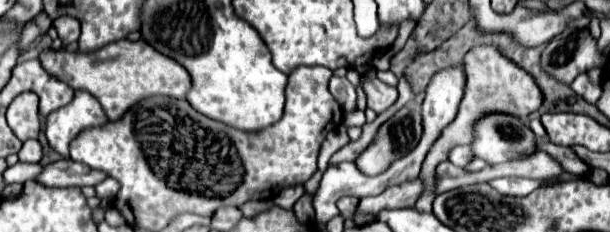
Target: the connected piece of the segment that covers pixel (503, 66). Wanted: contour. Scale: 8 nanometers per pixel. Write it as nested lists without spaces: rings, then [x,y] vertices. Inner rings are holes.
[[[474,45],[464,57],[464,71],[466,71],[468,81],[466,81],[466,93],[460,103],[458,115],[442,131],[442,135],[434,141],[434,145],[430,147],[430,151],[424,159],[424,165],[422,165],[420,181],[424,185],[424,191],[414,205],[422,213],[430,213],[432,203],[436,199],[436,167],[438,167],[438,163],[442,159],[448,159],[450,147],[470,143],[474,119],[478,119],[478,115],[482,115],[482,111],[510,111],[512,115],[528,117],[532,111],[536,111],[544,103],[544,93],[538,87],[538,83],[534,81],[534,77],[528,71],[524,71],[520,65],[516,65],[512,59],[502,55],[502,51],[496,45]]]

